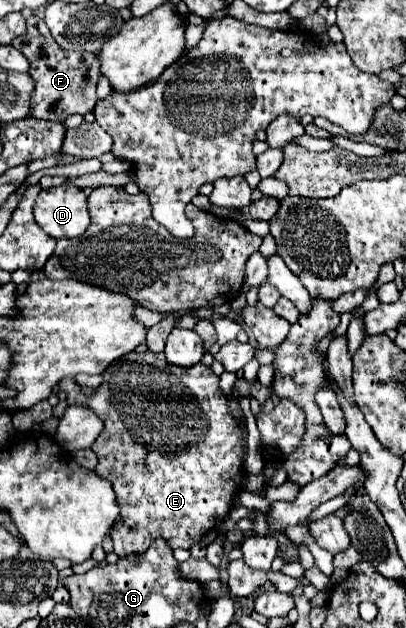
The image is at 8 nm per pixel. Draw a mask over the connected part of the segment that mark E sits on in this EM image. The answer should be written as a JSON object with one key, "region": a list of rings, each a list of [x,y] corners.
{"region":[[[145,351],[145,353],[129,353],[123,355],[123,359],[115,359],[115,363],[111,363],[111,367],[107,367],[107,371],[103,371],[103,383],[95,389],[93,395],[85,395],[81,385],[75,381],[75,377],[65,377],[59,387],[67,393],[67,403],[69,405],[79,405],[79,407],[89,407],[91,411],[95,411],[95,415],[99,415],[99,419],[103,419],[103,435],[99,435],[99,439],[93,443],[93,451],[99,459],[99,465],[95,467],[95,473],[107,481],[111,481],[117,503],[119,503],[119,519],[115,521],[115,527],[111,531],[113,537],[113,545],[115,545],[115,553],[119,557],[129,555],[129,553],[143,553],[155,539],[165,539],[169,547],[173,549],[189,549],[193,547],[203,533],[207,533],[209,529],[217,527],[229,513],[229,509],[233,507],[233,497],[243,489],[243,477],[245,477],[245,455],[243,455],[243,439],[245,433],[239,429],[237,421],[229,415],[227,403],[225,403],[225,395],[219,391],[219,377],[211,371],[211,367],[203,365],[201,361],[195,363],[195,367],[175,367],[171,363],[167,363],[163,353],[153,353],[153,351]]]}

